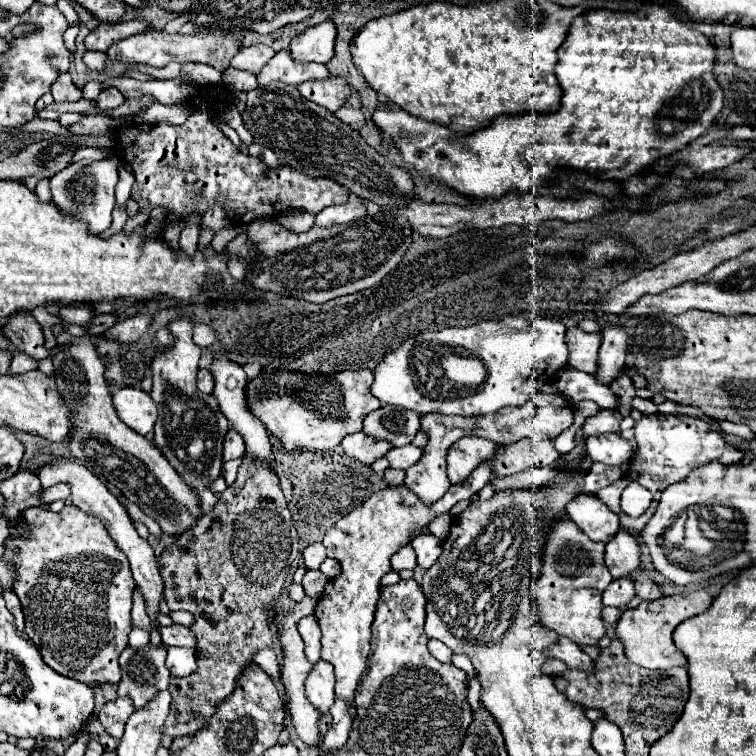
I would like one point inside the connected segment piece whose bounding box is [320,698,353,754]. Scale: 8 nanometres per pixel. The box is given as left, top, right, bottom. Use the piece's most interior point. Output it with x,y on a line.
338,734

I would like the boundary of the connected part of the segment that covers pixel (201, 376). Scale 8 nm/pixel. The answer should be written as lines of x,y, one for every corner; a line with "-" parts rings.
200,368
200,370
198,370
196,384
198,384
198,390
200,390
200,392
204,392
204,394
212,394
212,388
214,388
214,378
212,378
210,370

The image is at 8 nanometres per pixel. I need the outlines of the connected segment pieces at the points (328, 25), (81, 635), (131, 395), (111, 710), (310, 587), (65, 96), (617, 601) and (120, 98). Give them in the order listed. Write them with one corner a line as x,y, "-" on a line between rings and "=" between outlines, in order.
326,20
294,36
290,42
290,54
298,62
328,64
334,56
334,38
336,38
336,28
332,20
=
72,504
60,512
50,512
40,506
28,508
22,518
30,524
30,534
26,540
8,540
4,556
18,564
14,594
20,598
26,616
24,632
38,646
44,662
58,674
84,684
118,684
118,656
128,646
132,592
136,588
126,554
116,546
98,518
80,512
=
120,388
112,394
114,408
118,418
132,428
134,432
146,436
156,422
156,404
154,400
140,388
=
116,698
114,702
106,702
102,710
96,714
96,718
112,738
120,740
124,734
124,724
132,712
134,706
130,704
130,698
=
308,570
304,574
304,580
302,580
302,586
306,590
306,596
310,596
314,600
318,600
322,596
326,584
328,584
328,576
322,574
320,570
=
64,72
52,84
52,96
56,102
76,102
78,98
82,98
82,90
76,88
72,82
72,76
68,72
=
622,578
622,580
612,580
612,584
606,588
602,602
604,606
614,606
618,610
624,610
626,604
634,598
634,580
632,578
=
105,88
101,91
99,96
96,98
96,102
98,102
98,106
102,108
102,110
108,110
108,108
118,108
118,106
122,105
125,102
125,98
117,88

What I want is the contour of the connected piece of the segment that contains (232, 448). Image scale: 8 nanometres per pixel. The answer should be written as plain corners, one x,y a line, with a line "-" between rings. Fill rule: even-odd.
228,430
226,440
224,440
224,460
232,460
232,458
242,458
244,456
244,440
236,430

